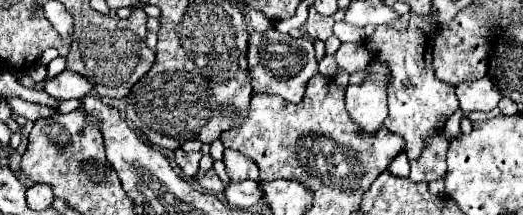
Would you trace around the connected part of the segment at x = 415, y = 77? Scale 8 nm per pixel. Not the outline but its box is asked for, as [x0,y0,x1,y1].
[365,18,459,160]

